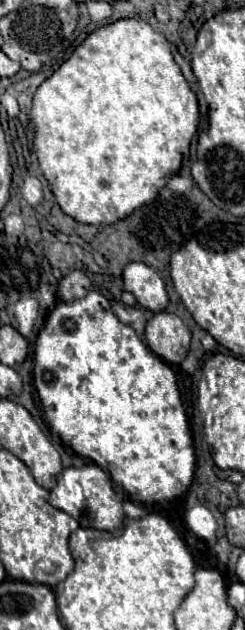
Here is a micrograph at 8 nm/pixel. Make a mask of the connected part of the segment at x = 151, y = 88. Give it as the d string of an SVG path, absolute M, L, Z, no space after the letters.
M120 19L120 21L114 21L114 23L106 25L106 27L100 27L94 33L90 33L86 37L86 41L76 47L76 51L70 55L70 59L64 61L60 65L60 69L56 69L38 87L38 91L34 93L34 101L32 101L32 147L36 147L40 169L42 169L44 177L48 179L50 191L54 193L56 203L60 205L60 209L64 213L68 213L70 217L74 217L80 223L90 223L90 225L114 223L114 221L130 215L134 209L150 203L158 195L158 191L168 183L170 175L174 175L181 168L184 151L186 151L186 147L190 147L190 141L192 141L192 137L194 137L194 133L198 129L198 119L200 119L198 99L196 99L194 91L188 87L178 63L174 61L174 57L170 53L170 43L166 41L166 37L160 31L156 31L154 27L150 27L146 21Z

